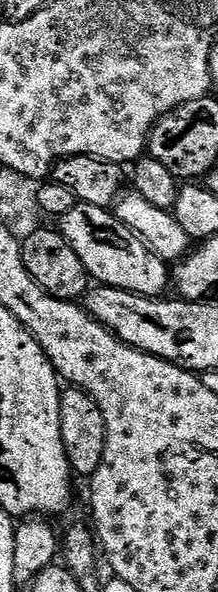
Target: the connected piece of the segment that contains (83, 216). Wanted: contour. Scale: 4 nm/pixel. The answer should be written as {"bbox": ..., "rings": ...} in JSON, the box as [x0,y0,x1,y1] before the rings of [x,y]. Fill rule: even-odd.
{"bbox":[60,202,167,299],"rings":[[[75,202],[74,207],[60,217],[60,223],[62,235],[68,245],[76,249],[76,257],[84,261],[84,269],[95,284],[124,289],[153,299],[167,294],[167,260],[161,259],[131,227],[125,227],[114,216],[113,210]]]}

